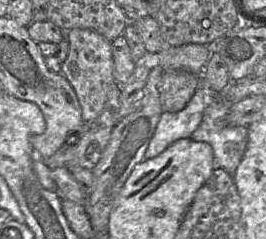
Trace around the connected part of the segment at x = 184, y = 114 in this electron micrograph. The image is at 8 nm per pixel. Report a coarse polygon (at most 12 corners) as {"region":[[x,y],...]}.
{"region":[[200,86],[184,109],[163,112],[144,154],[152,159],[190,138],[212,95]]}

